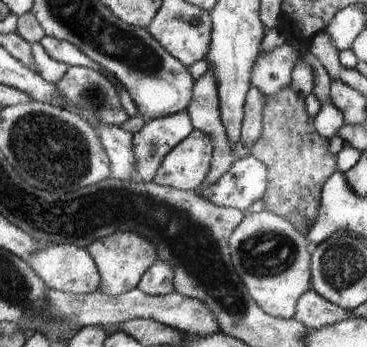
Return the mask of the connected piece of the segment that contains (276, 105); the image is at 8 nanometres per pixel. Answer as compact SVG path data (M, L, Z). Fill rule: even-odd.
M290 85L278 96L266 97L262 138L252 146L252 155L268 167L268 190L263 198L266 211L286 219L302 214L310 229L321 211L322 188L338 171L338 156L332 154L329 138L318 132L314 120L306 108L306 96Z

